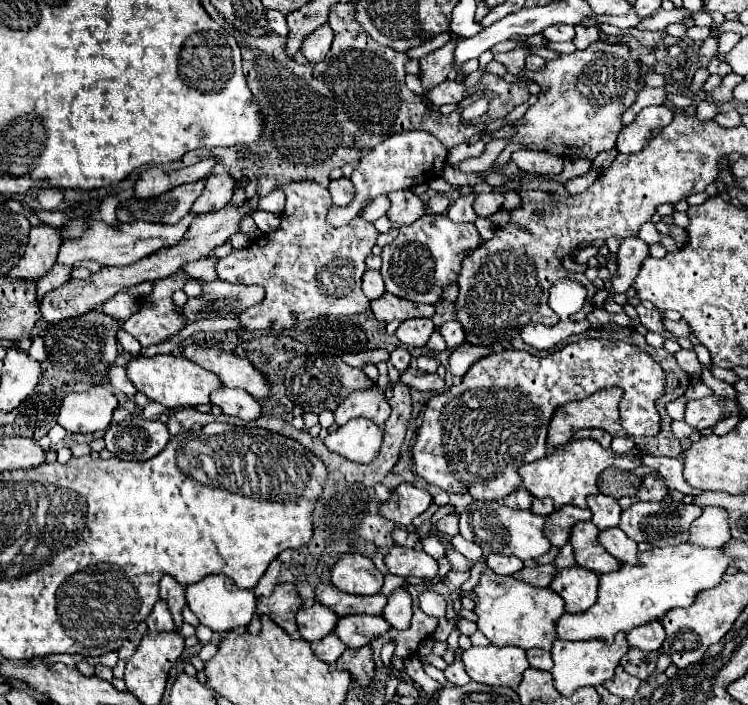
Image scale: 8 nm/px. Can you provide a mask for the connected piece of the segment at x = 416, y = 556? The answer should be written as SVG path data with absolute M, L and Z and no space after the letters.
M393 546L385 556L385 564L391 574L401 578L415 576L415 578L433 580L437 578L437 572L439 572L437 560L431 558L427 552L403 548L403 546Z

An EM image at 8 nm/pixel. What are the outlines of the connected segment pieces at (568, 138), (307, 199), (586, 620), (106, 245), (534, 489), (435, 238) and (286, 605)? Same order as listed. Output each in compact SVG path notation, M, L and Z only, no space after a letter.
M597 40L597 42L589 44L585 50L575 50L575 52L571 52L571 54L557 54L557 58L555 58L555 60L547 60L545 66L543 66L541 70L535 70L535 72L533 72L533 70L527 70L527 68L525 68L525 76L531 78L537 86L541 86L541 92L539 92L539 96L537 96L537 102L525 112L523 120L519 120L519 122L515 124L517 134L513 136L513 140L515 140L515 142L529 144L529 146L533 146L535 150L545 150L545 152L551 152L551 154L557 154L557 156L563 156L563 158L569 156L569 158L587 158L587 160L595 160L597 154L609 152L609 150L615 148L615 138L617 138L617 134L619 134L621 128L623 128L623 114L625 114L627 108L637 100L637 92L643 88L643 84L641 84L643 74L645 74L645 72L643 72L641 62L633 58L631 48L629 48L627 44L609 44L609 42L605 42L605 40Z
M311 180L287 182L283 184L283 192L287 194L287 204L281 214L279 228L271 234L259 236L247 248L231 252L215 266L217 280L231 284L259 284L265 288L265 300L237 316L239 326L295 326L301 322L303 326L313 326L313 318L317 316L353 316L365 312L369 308L369 300L361 292L361 276L365 272L365 258L377 244L379 232L375 226L361 218L355 218L347 226L329 226L325 222L325 214L331 206L331 196L327 188L321 188Z
M679 544L669 548L653 548L639 554L641 564L621 564L613 574L599 576L599 598L585 614L563 614L557 620L557 636L561 640L611 640L617 632L661 620L665 612L693 604L701 590L709 590L721 582L731 560L723 548L701 548L697 544Z
M187 214L177 224L131 222L131 224L123 224L123 226L121 224L109 226L103 220L93 220L93 224L89 224L89 228L85 230L85 236L79 236L77 240L61 242L57 262L73 266L75 262L81 262L81 260L93 260L93 262L99 262L103 266L125 266L125 264L137 262L137 260L141 260L141 258L145 258L161 248L177 244L183 238L183 234L187 232L193 218L195 218L193 214Z
M571 440L565 446L559 446L549 452L545 458L525 464L519 474L523 478L523 486L535 498L551 496L555 508L561 508L565 504L587 508L587 496L597 494L597 476L611 466L619 470L633 470L637 466L637 460L633 456L621 456L613 450L605 450L595 440Z
M425 214L421 220L401 226L399 236L383 248L381 276L387 292L421 304L437 304L449 284L457 284L461 262L467 250L481 246L481 234L475 224L455 224L445 214Z
M289 582L277 584L269 598L257 598L257 610L255 610L255 616L253 616L251 624L247 626L247 630L253 632L255 622L259 622L259 616L267 614L267 610L269 610L271 620L275 624L279 624L287 634L297 638L299 632L297 632L295 616L297 616L297 610L301 608L301 604L303 604L303 600L301 600L295 584L289 584Z

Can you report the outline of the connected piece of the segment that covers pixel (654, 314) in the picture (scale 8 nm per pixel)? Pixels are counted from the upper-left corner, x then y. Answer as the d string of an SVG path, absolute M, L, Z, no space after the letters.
M639 304L635 310L637 310L637 314L639 314L639 322L641 322L647 330L657 332L657 334L661 334L661 336L665 336L665 338L671 338L671 334L665 332L665 328L663 328L663 316L661 316L659 310L647 310L647 308L641 306L641 304Z

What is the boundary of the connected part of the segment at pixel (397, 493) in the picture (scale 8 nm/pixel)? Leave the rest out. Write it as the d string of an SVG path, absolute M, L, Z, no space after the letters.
M399 484L397 490L393 490L393 496L383 502L381 516L393 520L397 526L409 526L429 508L431 502L433 496L427 490L415 488L413 484Z

